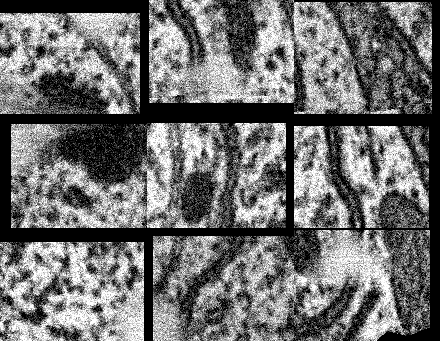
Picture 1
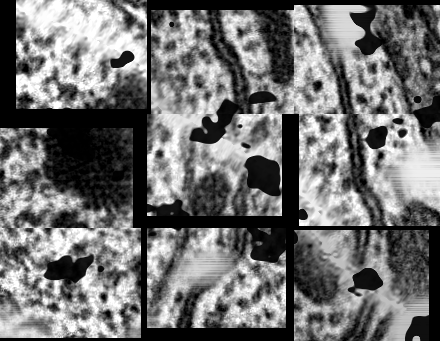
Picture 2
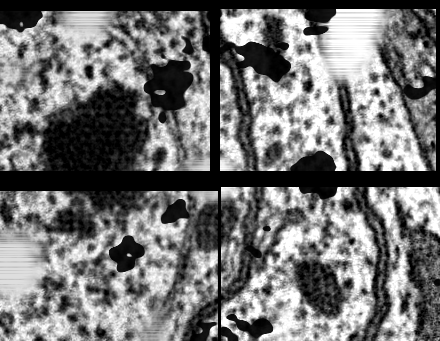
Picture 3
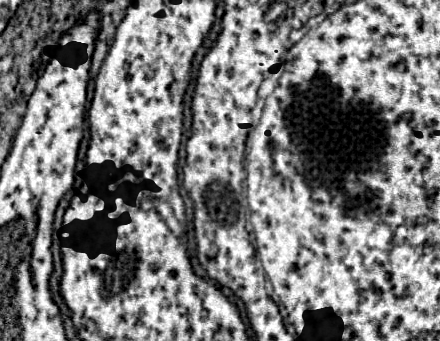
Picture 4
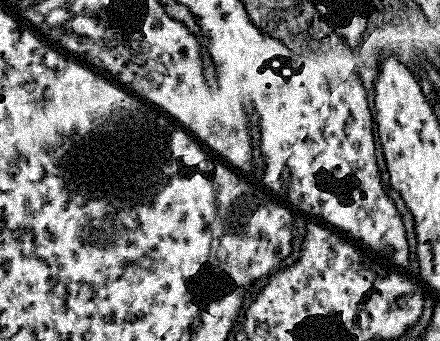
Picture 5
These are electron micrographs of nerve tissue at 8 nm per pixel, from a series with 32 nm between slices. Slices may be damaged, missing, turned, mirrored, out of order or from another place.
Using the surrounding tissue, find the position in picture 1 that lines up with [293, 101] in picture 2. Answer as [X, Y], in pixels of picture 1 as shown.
[251, 63]

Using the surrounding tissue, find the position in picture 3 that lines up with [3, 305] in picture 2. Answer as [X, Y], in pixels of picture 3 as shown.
[1, 324]

